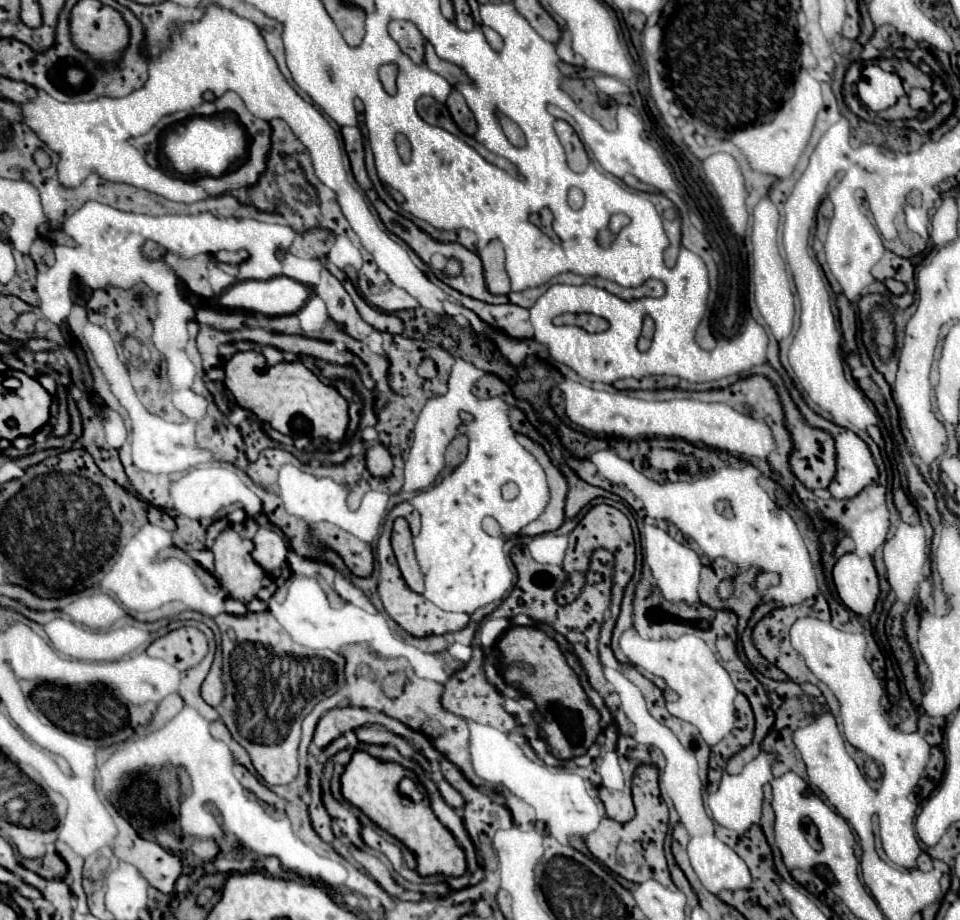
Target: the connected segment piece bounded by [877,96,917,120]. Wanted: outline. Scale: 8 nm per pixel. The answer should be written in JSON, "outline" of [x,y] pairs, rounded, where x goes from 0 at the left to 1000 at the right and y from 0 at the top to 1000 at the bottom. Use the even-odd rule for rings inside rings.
{"outline":[[[945,104],[939,107],[930,117],[922,120],[922,122],[916,122],[914,126],[922,128],[922,130],[943,130],[943,128],[953,128],[955,126],[955,120],[949,120],[947,113],[945,113]]]}

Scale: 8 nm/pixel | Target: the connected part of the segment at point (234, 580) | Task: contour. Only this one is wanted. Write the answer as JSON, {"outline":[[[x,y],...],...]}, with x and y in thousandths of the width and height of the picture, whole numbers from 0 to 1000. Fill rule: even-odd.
{"outline":[[[241,574],[232,576],[226,583],[224,593],[220,596],[224,604],[228,635],[232,637],[241,652],[253,657],[268,648],[276,626],[274,617],[264,611],[261,598],[264,598],[261,587],[249,585],[249,580],[243,578]]]}

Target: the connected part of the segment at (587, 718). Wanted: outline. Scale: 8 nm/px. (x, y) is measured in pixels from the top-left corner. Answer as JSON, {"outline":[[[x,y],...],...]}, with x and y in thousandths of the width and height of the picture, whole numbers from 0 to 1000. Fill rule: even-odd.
{"outline":[[[532,680],[518,696],[516,704],[520,707],[520,730],[524,733],[524,739],[528,743],[536,743],[559,765],[564,780],[559,789],[566,804],[572,809],[574,820],[582,826],[607,822],[626,798],[624,774],[614,765],[603,737],[589,720],[580,698],[559,683]]]}

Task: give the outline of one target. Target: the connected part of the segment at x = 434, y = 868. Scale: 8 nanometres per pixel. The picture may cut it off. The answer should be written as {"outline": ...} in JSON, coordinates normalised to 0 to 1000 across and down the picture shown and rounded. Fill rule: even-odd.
{"outline":[[[372,815],[355,841],[355,863],[364,874],[372,876],[382,889],[386,889],[386,893],[391,893],[397,902],[418,913],[432,928],[436,952],[453,952],[453,950],[482,952],[486,946],[486,937],[476,913],[451,887],[445,867],[439,872],[439,878],[434,876],[422,878],[418,874],[414,863],[414,852],[418,846],[422,846],[422,835],[418,835],[416,830],[395,828],[382,817]]]}

